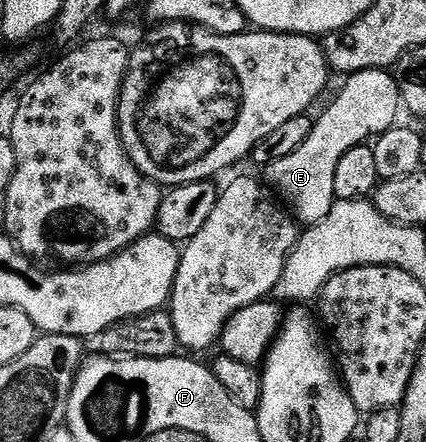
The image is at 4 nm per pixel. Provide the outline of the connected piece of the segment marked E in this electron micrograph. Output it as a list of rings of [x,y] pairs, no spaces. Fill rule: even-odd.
[[[382,68],[362,70],[351,73],[345,80],[348,81],[344,89],[333,98],[332,105],[320,117],[315,117],[306,142],[285,151],[288,153],[277,160],[275,157],[263,169],[268,179],[267,187],[276,191],[285,200],[280,199],[285,205],[292,204],[291,215],[304,226],[322,222],[336,203],[334,173],[338,171],[338,162],[342,162],[342,154],[397,127],[396,115],[402,112],[400,91],[391,71]]]

